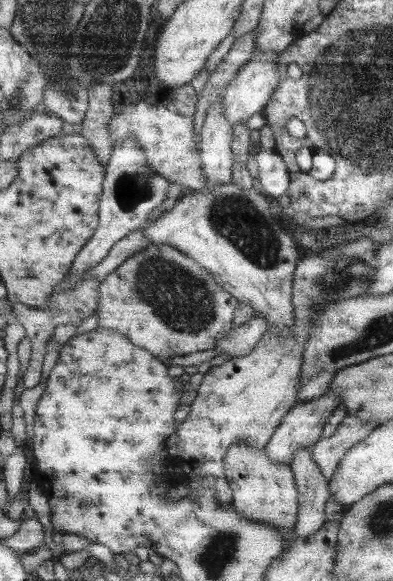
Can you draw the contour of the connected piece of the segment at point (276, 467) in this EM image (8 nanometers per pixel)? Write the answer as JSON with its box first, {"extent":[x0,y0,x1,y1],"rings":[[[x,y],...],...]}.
{"extent":[225,439,299,547],"rings":[[[241,439],[231,443],[227,449],[225,466],[226,478],[234,490],[234,509],[239,513],[239,517],[261,521],[279,529],[285,539],[283,547],[291,547],[297,539],[294,525],[298,521],[299,509],[298,485],[295,483],[294,469],[291,465],[273,463],[265,455],[265,449],[253,449],[245,443],[245,439]]]}

